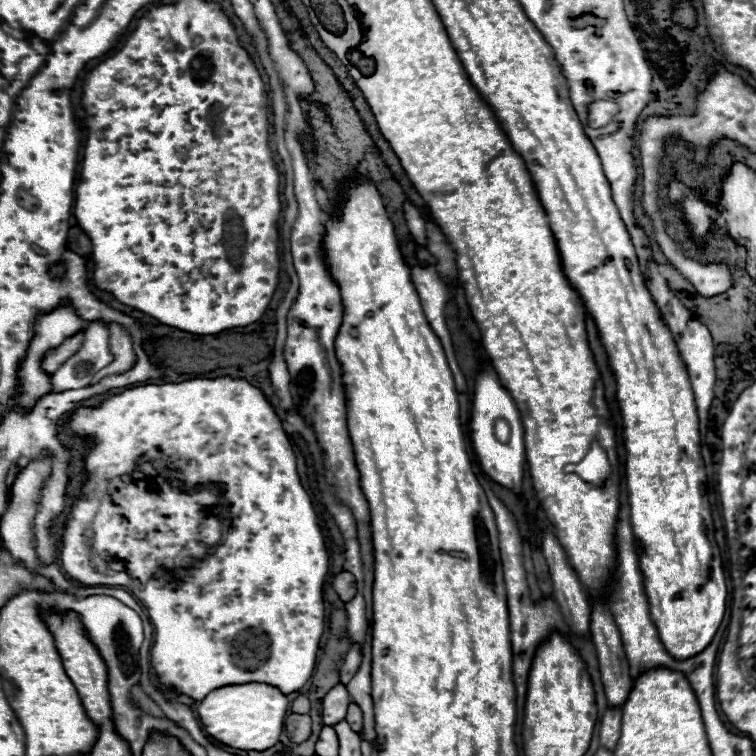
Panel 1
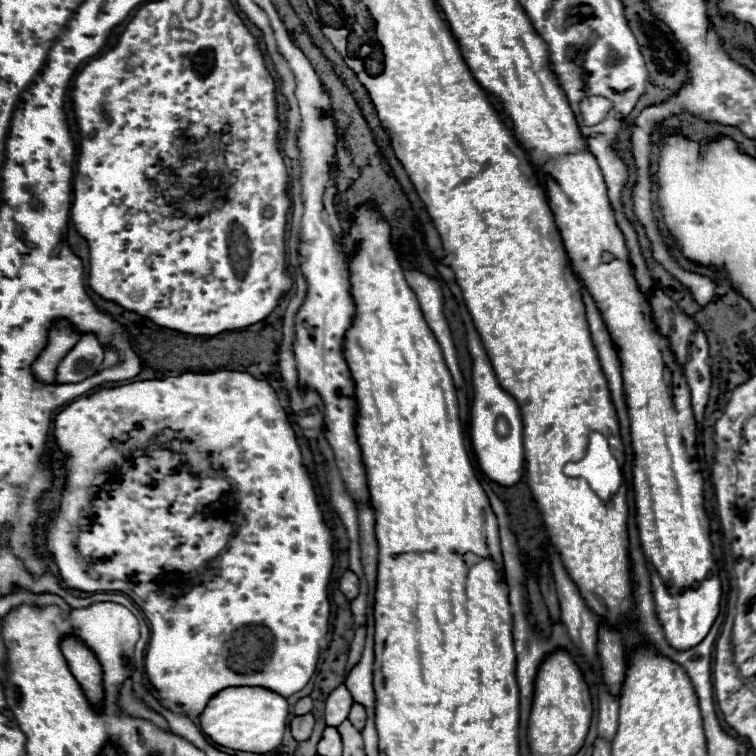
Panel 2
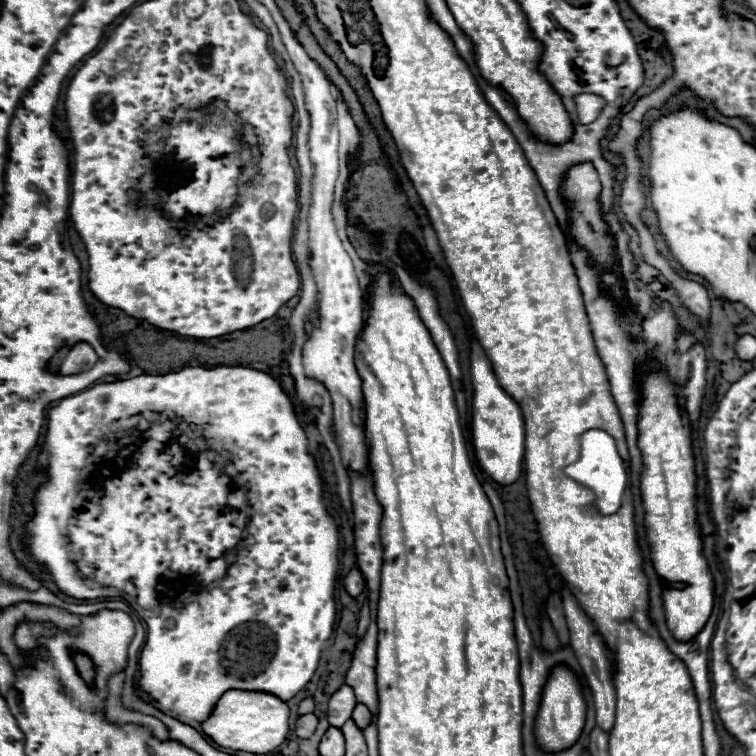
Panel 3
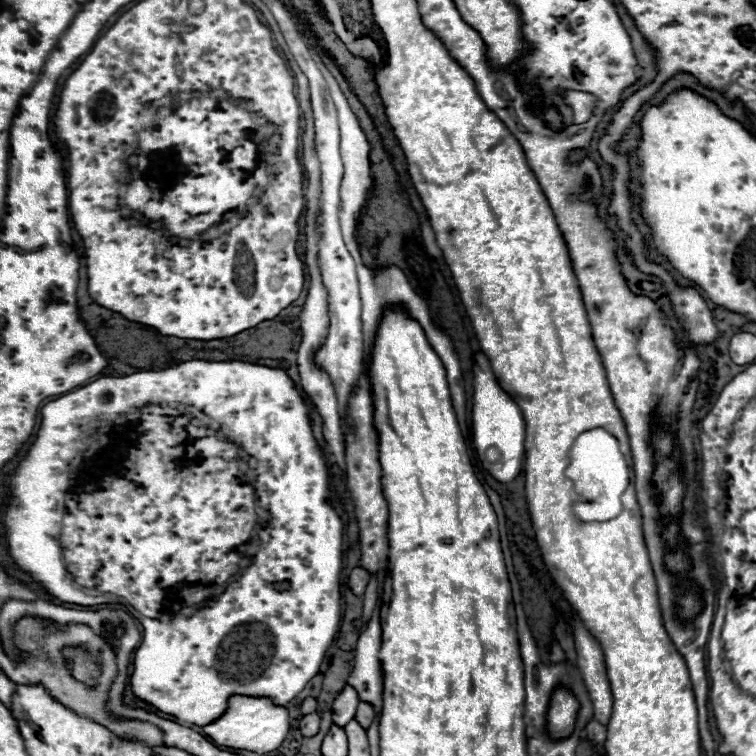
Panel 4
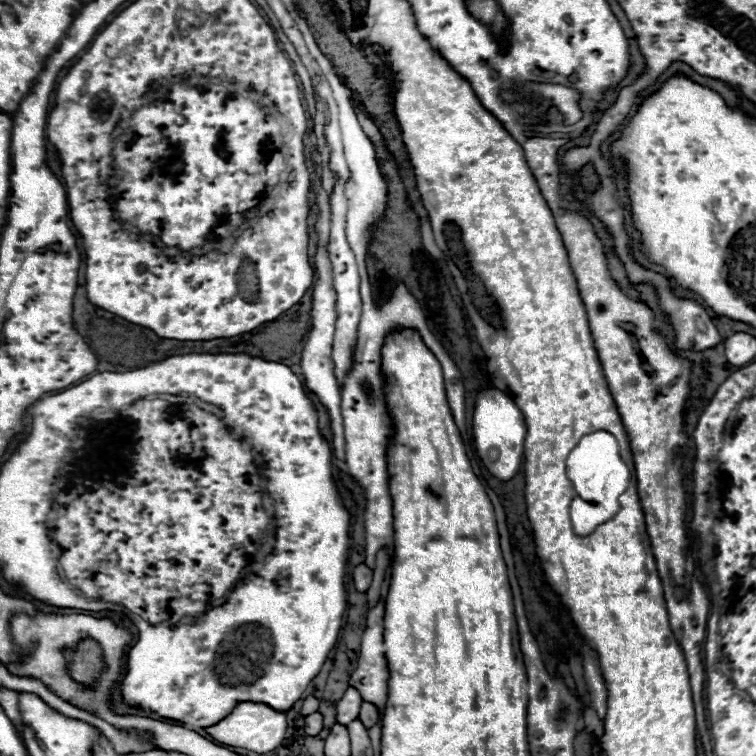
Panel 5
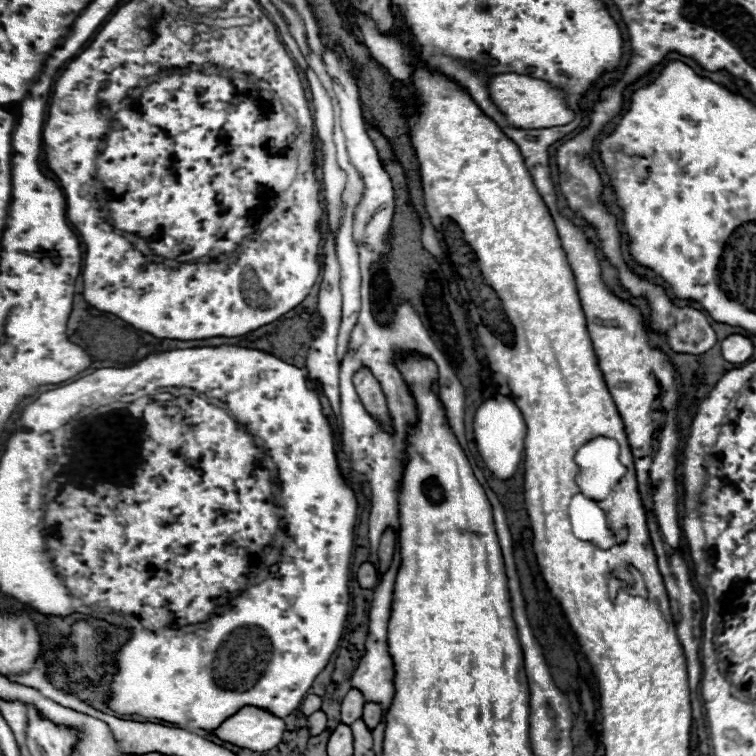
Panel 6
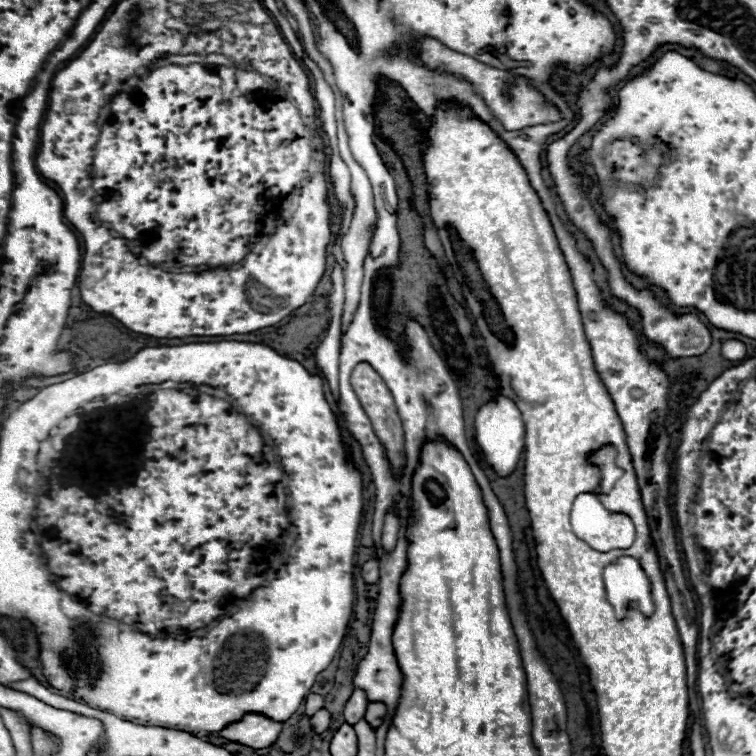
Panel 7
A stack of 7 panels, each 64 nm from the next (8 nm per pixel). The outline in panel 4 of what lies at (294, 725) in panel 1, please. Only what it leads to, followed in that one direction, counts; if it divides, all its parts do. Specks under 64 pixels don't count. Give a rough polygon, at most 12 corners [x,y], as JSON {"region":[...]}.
{"region":[[316,712],[302,718],[300,732],[314,736],[320,730]]}

